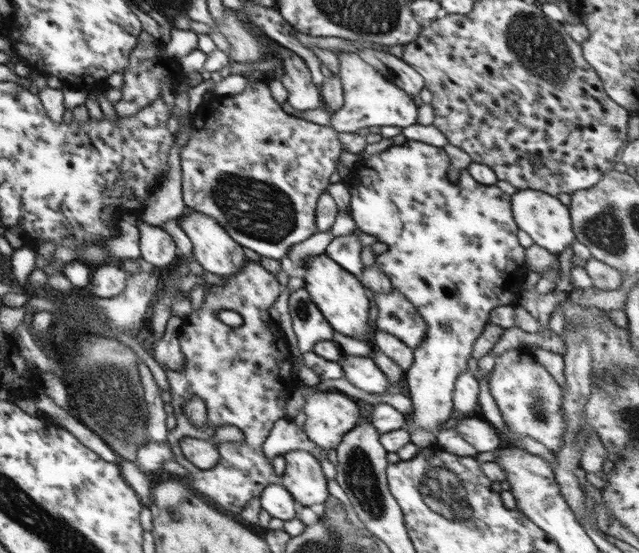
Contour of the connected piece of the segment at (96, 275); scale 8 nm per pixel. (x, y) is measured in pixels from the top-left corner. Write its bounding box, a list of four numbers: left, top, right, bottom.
[91,263,128,298]

